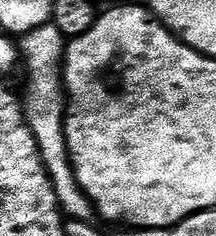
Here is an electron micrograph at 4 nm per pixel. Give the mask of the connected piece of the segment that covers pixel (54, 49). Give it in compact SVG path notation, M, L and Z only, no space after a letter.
M53 23L39 24L29 29L19 40L19 56L29 75L29 89L23 92L25 121L37 143L41 160L45 163L47 174L53 183L53 189L60 202L62 213L74 220L92 219L95 209L73 173L73 164L69 160L69 147L65 137L65 113L67 111L67 93L63 87L63 61L67 47L66 37Z

